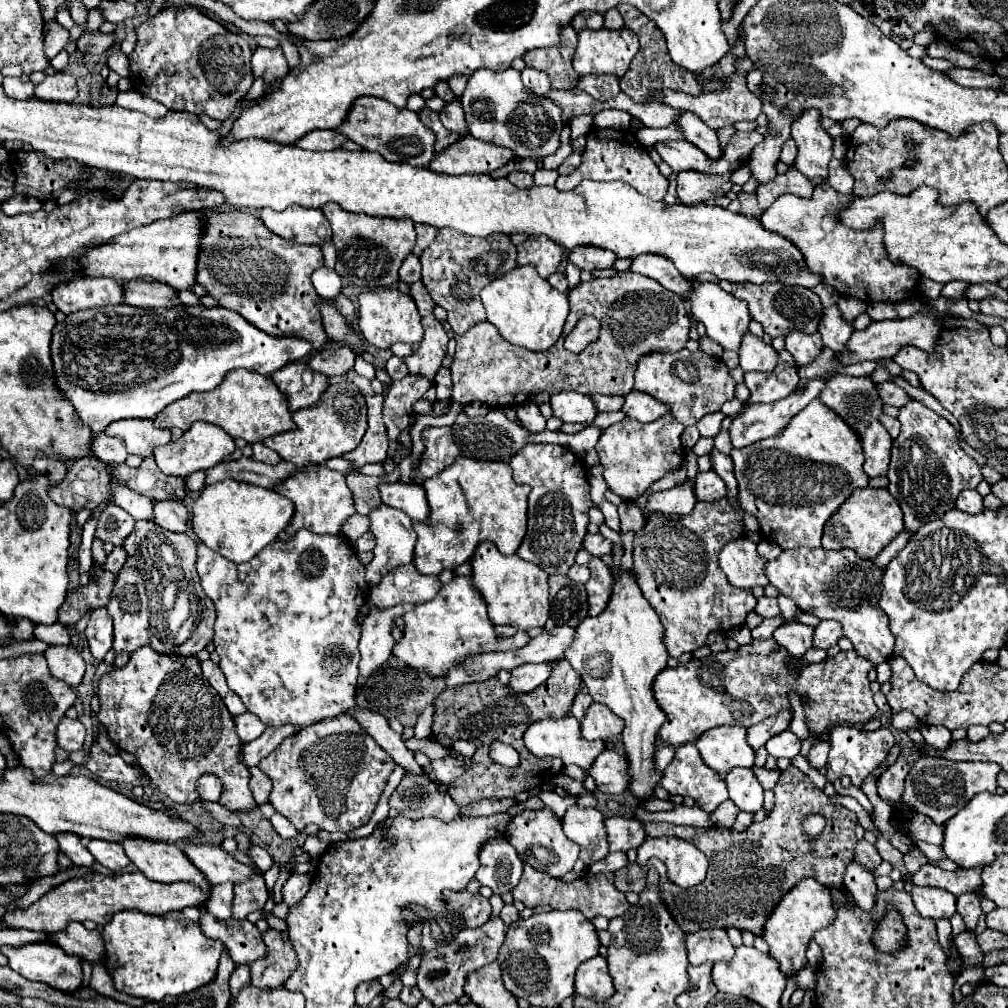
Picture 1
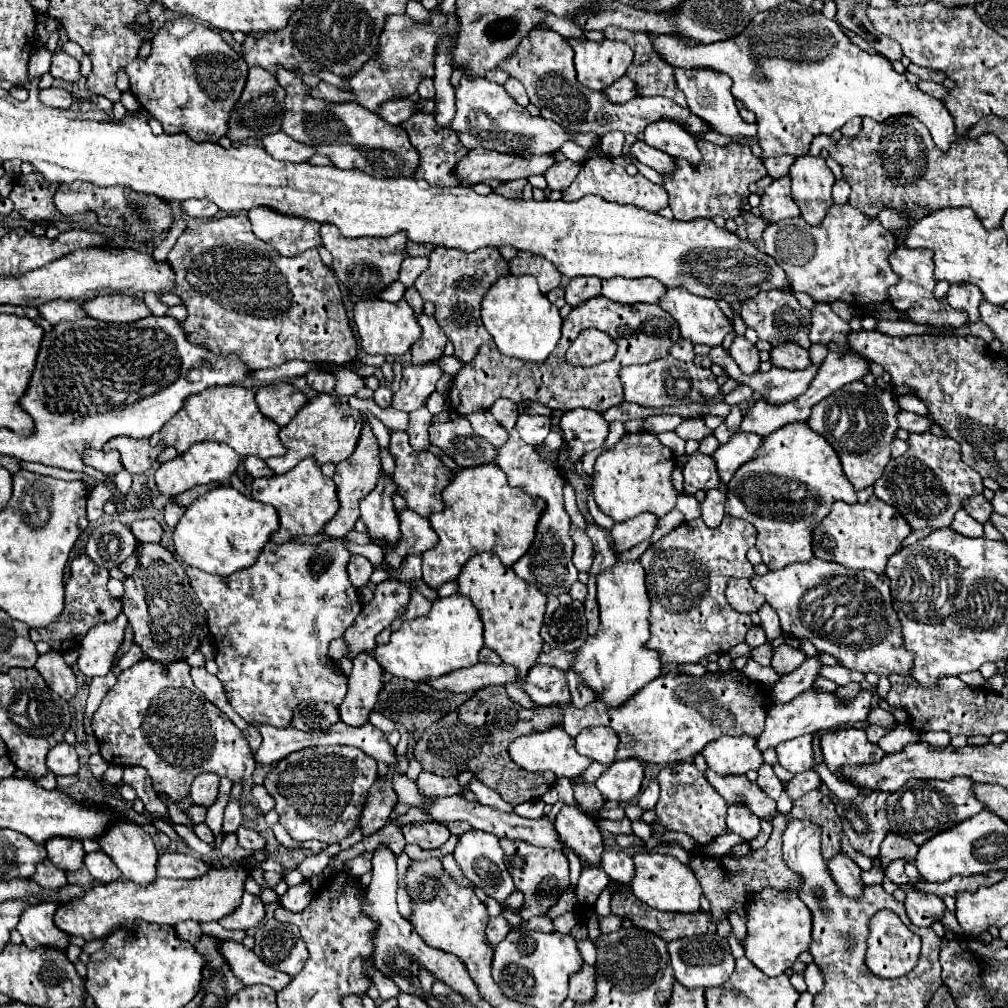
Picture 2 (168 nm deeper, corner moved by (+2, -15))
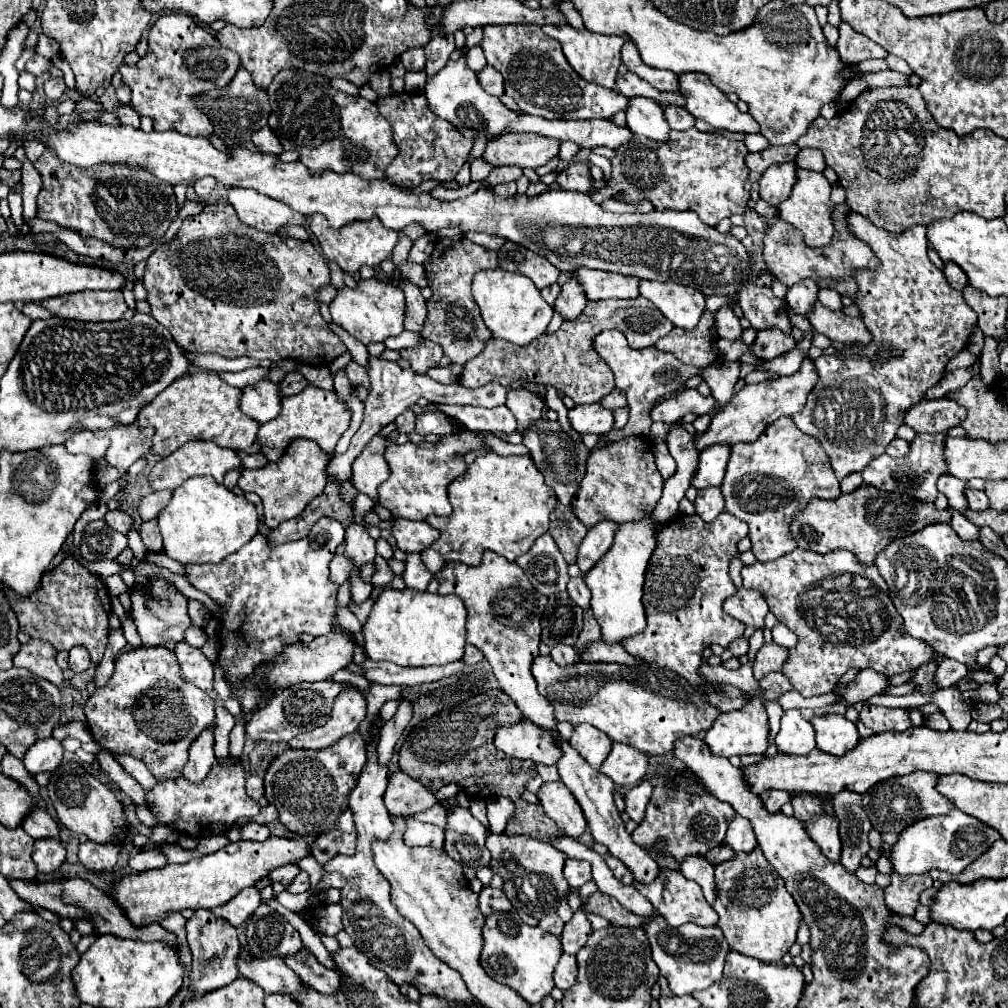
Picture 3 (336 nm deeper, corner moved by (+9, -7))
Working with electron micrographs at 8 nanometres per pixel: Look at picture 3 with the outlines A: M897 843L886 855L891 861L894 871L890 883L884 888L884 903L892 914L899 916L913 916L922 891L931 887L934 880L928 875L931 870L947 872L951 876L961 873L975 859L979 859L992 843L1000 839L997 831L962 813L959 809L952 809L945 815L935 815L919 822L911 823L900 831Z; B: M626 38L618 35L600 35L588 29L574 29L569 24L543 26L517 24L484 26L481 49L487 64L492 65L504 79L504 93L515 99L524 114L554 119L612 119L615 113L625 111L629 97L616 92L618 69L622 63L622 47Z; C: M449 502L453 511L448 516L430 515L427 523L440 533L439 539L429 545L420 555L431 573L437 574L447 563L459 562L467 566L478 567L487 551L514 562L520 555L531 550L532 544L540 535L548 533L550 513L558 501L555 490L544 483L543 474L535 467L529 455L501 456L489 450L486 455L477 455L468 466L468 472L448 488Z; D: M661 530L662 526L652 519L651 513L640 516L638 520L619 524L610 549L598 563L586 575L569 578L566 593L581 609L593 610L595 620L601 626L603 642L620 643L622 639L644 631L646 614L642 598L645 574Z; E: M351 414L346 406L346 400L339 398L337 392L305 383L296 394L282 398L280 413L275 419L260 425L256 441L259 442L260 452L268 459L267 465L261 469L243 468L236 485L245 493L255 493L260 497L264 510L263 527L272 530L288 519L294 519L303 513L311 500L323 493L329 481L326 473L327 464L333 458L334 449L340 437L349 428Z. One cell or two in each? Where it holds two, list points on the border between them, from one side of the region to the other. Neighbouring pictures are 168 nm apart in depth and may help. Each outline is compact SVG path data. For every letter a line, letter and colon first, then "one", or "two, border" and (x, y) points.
A: two, border (894, 872), (898, 874), (927, 874)
B: two, border (541, 26), (545, 34), (559, 43), (563, 56), (577, 73), (589, 82), (614, 89)
C: one
D: two, border (583, 576), (582, 579), (590, 593), (590, 607)
E: two, border (332, 454), (323, 450), (312, 439), (297, 436), (286, 445), (276, 460), (268, 462)

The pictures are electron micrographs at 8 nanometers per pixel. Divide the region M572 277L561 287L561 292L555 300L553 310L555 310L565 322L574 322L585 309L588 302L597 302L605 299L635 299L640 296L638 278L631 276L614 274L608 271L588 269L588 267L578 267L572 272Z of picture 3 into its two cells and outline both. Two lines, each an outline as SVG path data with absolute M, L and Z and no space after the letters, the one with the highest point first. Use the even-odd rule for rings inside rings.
M578 267L571 275L572 279L583 288L583 294L588 302L635 299L640 296L638 278L588 267Z
M572 279L567 280L561 287L561 292L555 300L553 310L555 310L565 322L574 322L587 306L588 300L583 294L583 288Z

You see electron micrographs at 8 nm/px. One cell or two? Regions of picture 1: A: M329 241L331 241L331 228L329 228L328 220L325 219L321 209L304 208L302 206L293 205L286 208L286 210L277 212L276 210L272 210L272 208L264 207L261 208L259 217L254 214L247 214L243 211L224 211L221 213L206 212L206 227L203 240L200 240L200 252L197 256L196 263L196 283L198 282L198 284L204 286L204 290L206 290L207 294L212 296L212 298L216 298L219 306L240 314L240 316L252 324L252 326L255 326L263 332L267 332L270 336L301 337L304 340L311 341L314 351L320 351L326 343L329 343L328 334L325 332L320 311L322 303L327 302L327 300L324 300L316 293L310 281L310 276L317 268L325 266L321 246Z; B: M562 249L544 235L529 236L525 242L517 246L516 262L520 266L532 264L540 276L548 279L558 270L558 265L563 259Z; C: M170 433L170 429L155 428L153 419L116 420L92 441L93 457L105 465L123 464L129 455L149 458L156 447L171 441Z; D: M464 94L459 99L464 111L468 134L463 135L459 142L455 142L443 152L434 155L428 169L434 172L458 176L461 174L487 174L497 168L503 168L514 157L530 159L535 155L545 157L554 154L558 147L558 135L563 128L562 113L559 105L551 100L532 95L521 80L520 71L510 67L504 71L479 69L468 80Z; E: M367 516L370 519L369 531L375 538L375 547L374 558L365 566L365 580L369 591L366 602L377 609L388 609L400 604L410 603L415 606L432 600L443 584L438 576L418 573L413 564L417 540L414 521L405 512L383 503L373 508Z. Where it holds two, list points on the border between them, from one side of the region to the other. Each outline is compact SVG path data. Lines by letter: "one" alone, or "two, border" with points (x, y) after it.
A: two, border (259, 217), (266, 227), (290, 242), (320, 246)
B: one
C: two, border (105, 433), (110, 436), (119, 437), (124, 442), (128, 455)
D: two, border (468, 133), (476, 138), (504, 146), (515, 156)
E: two, border (412, 563), (404, 563), (394, 567), (378, 583), (368, 588)

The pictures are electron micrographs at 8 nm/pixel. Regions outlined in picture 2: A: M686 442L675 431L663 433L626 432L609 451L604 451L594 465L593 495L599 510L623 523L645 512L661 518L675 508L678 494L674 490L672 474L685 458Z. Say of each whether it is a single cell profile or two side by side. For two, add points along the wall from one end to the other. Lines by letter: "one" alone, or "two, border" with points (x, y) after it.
A: two, border (656, 434), (657, 438), (678, 460)

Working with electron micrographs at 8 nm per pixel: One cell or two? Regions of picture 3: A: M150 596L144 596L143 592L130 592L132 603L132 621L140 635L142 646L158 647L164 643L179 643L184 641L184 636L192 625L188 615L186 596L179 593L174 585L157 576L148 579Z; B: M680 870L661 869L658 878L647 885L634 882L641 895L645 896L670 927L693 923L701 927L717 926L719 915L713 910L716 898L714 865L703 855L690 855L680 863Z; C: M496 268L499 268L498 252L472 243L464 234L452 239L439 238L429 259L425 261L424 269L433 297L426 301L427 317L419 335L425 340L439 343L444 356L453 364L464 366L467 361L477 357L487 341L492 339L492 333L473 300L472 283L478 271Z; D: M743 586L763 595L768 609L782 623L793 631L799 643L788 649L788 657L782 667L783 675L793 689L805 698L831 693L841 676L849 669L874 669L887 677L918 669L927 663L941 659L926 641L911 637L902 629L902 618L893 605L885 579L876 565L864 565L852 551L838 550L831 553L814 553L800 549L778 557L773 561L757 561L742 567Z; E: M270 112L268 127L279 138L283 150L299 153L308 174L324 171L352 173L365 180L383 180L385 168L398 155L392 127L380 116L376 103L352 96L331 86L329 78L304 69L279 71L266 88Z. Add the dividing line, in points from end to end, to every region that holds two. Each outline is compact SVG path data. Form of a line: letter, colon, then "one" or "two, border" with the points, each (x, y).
A: one
B: two, border (679, 871), (700, 887), (704, 898), (712, 906)
C: one
D: one
E: one

